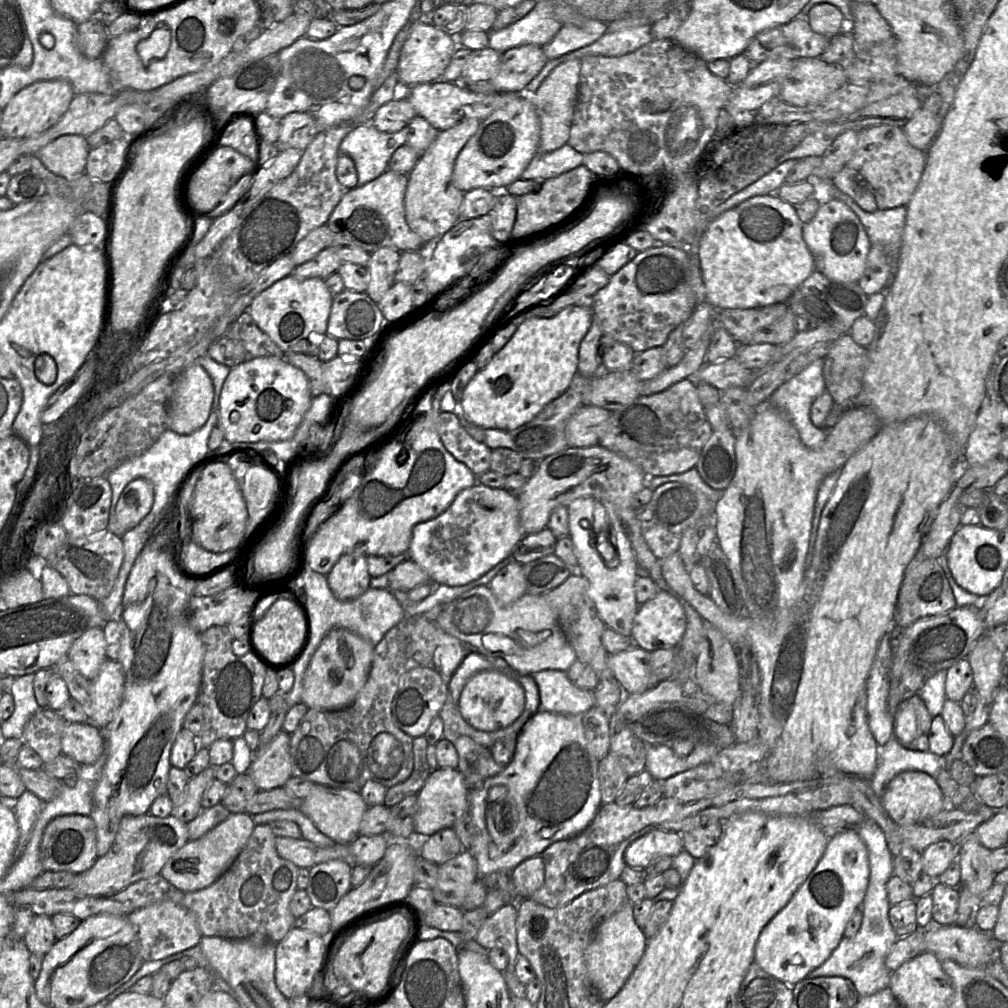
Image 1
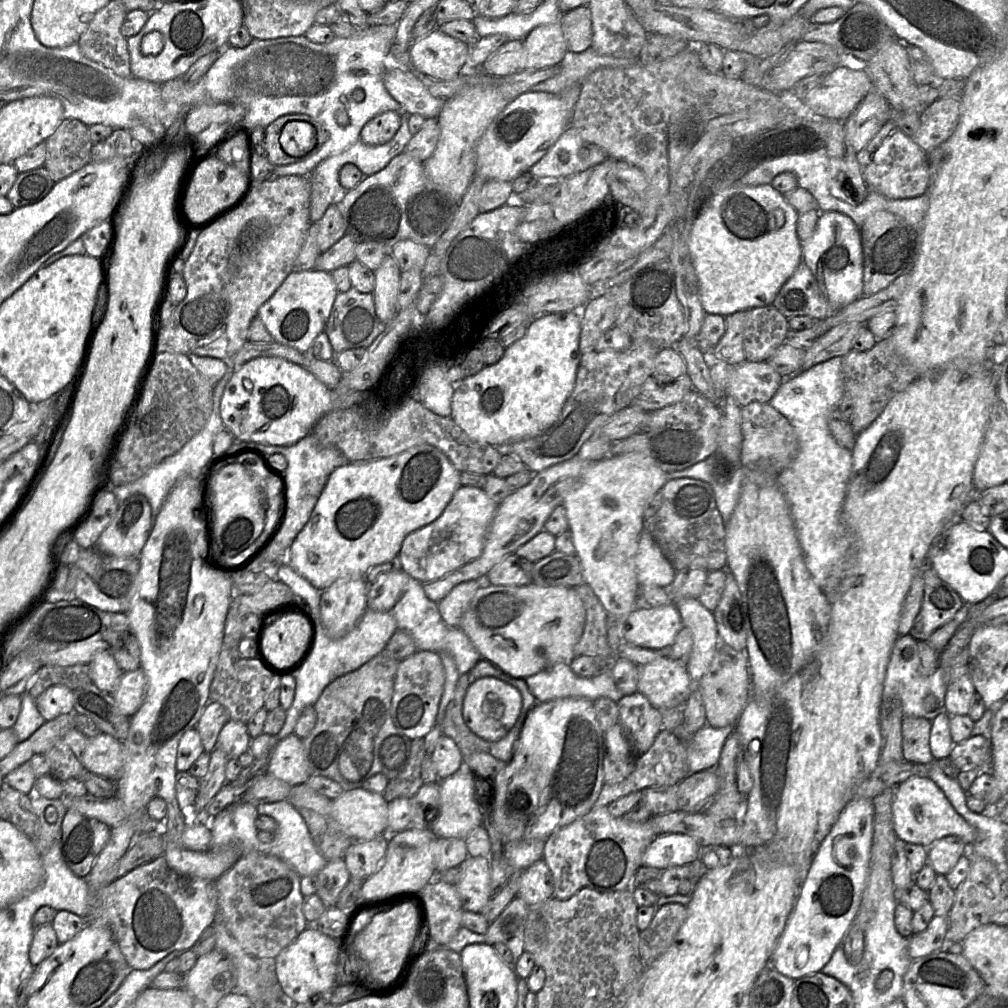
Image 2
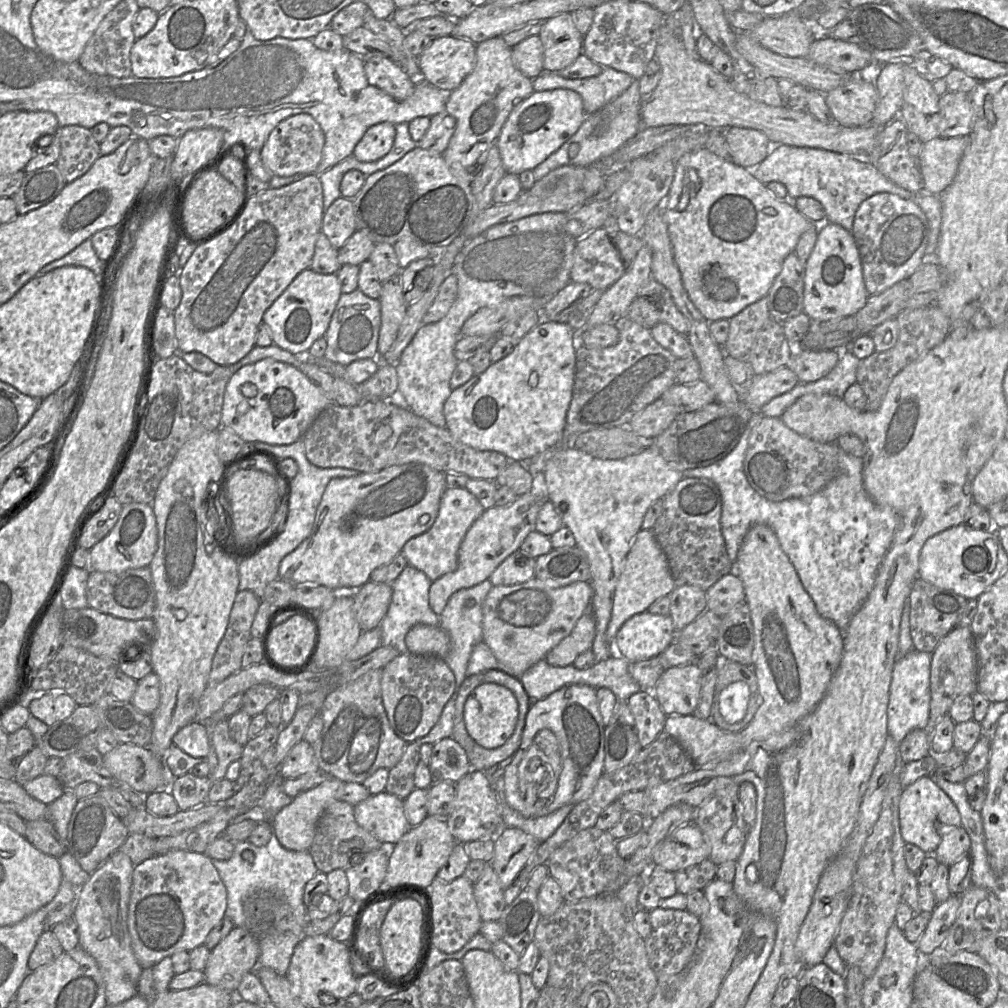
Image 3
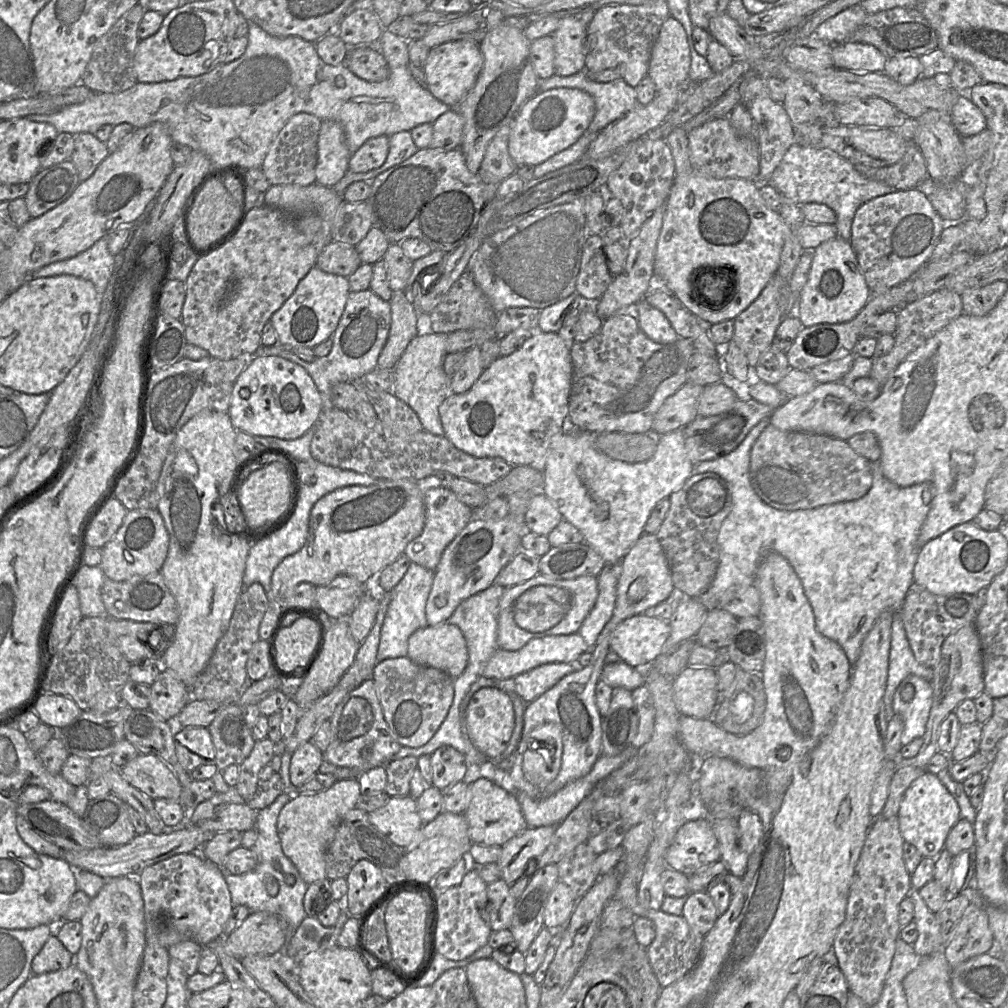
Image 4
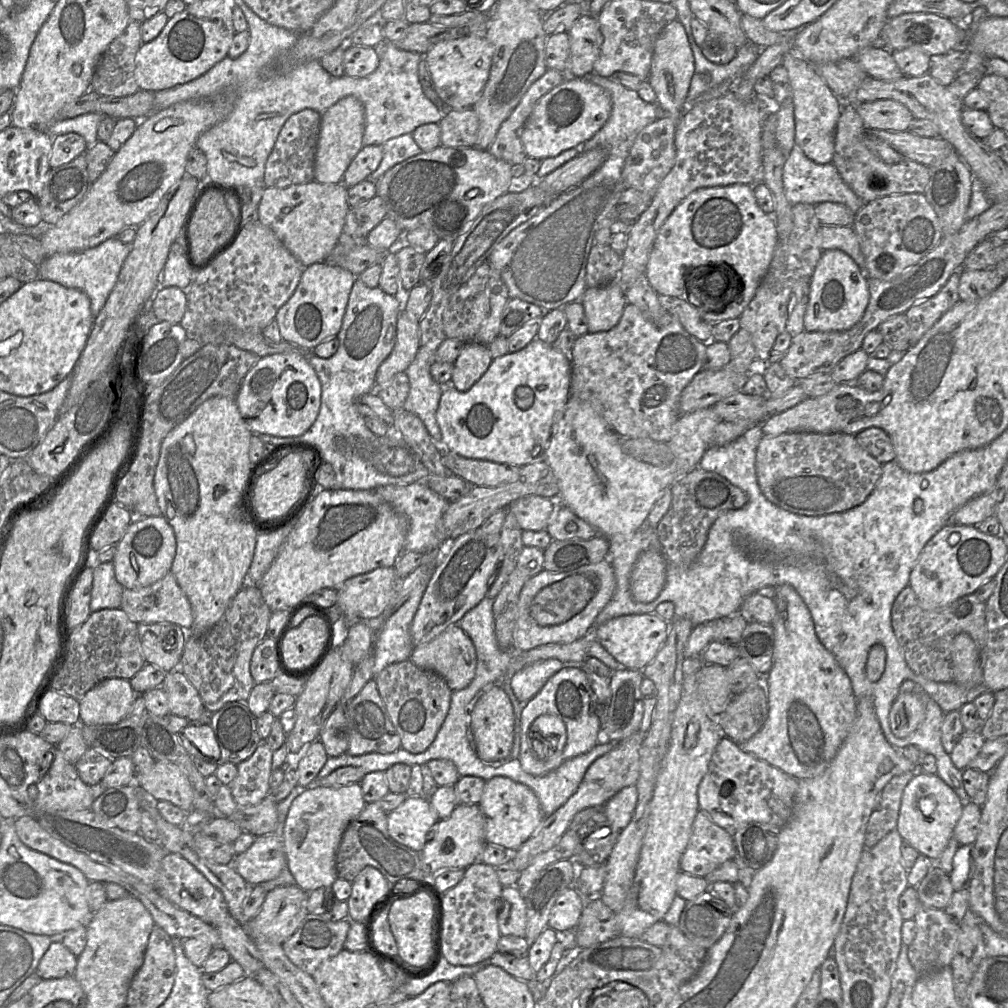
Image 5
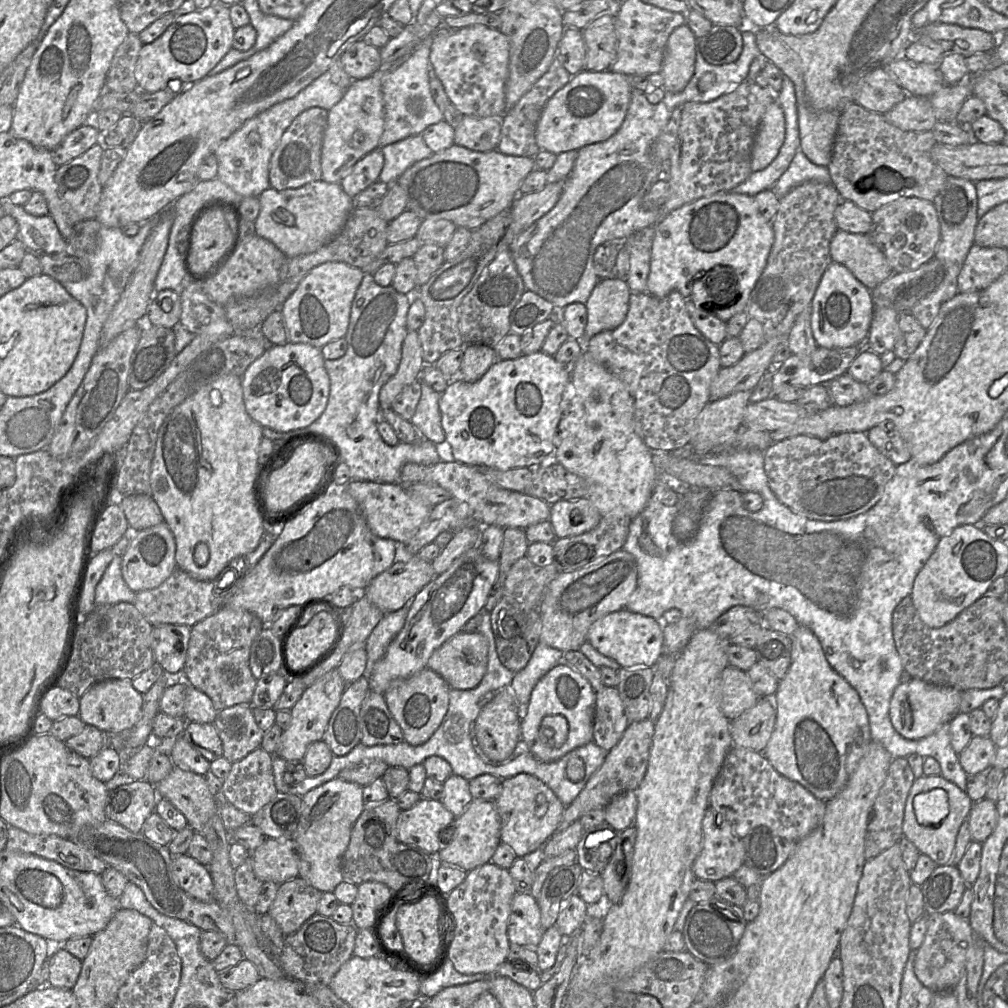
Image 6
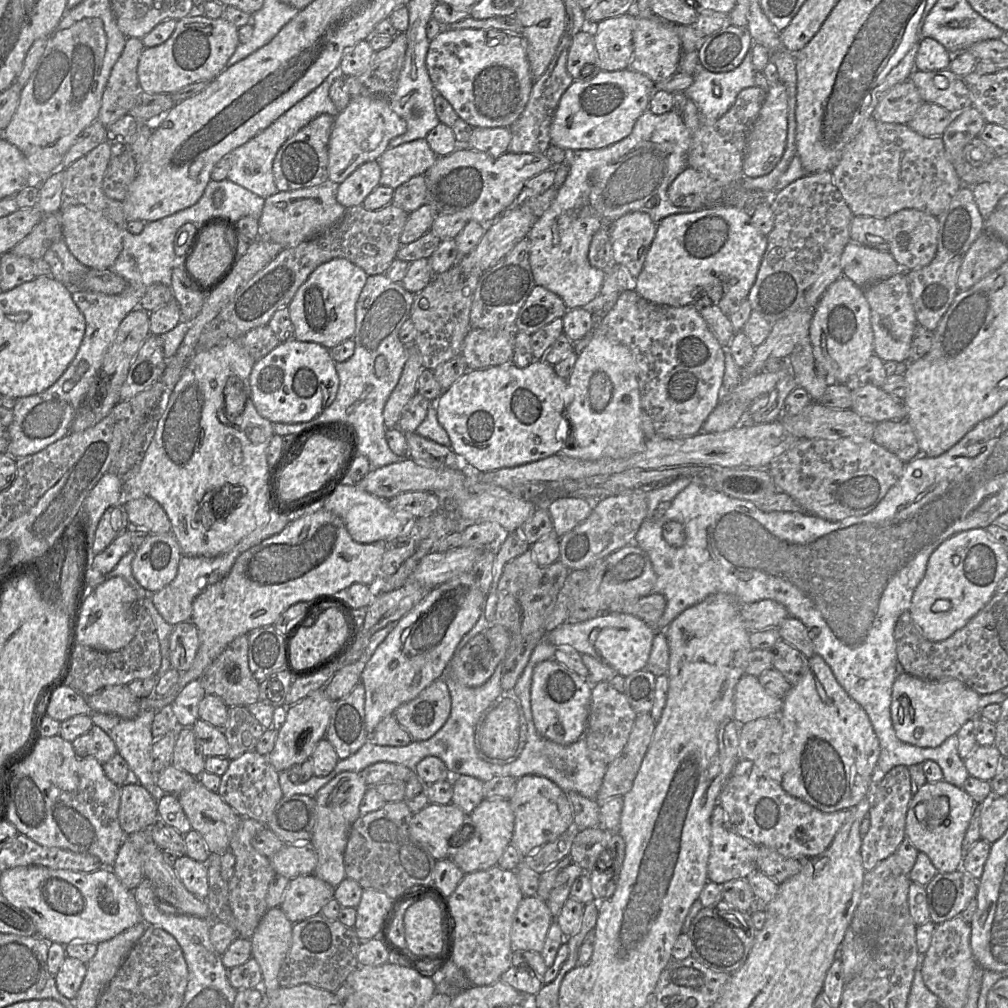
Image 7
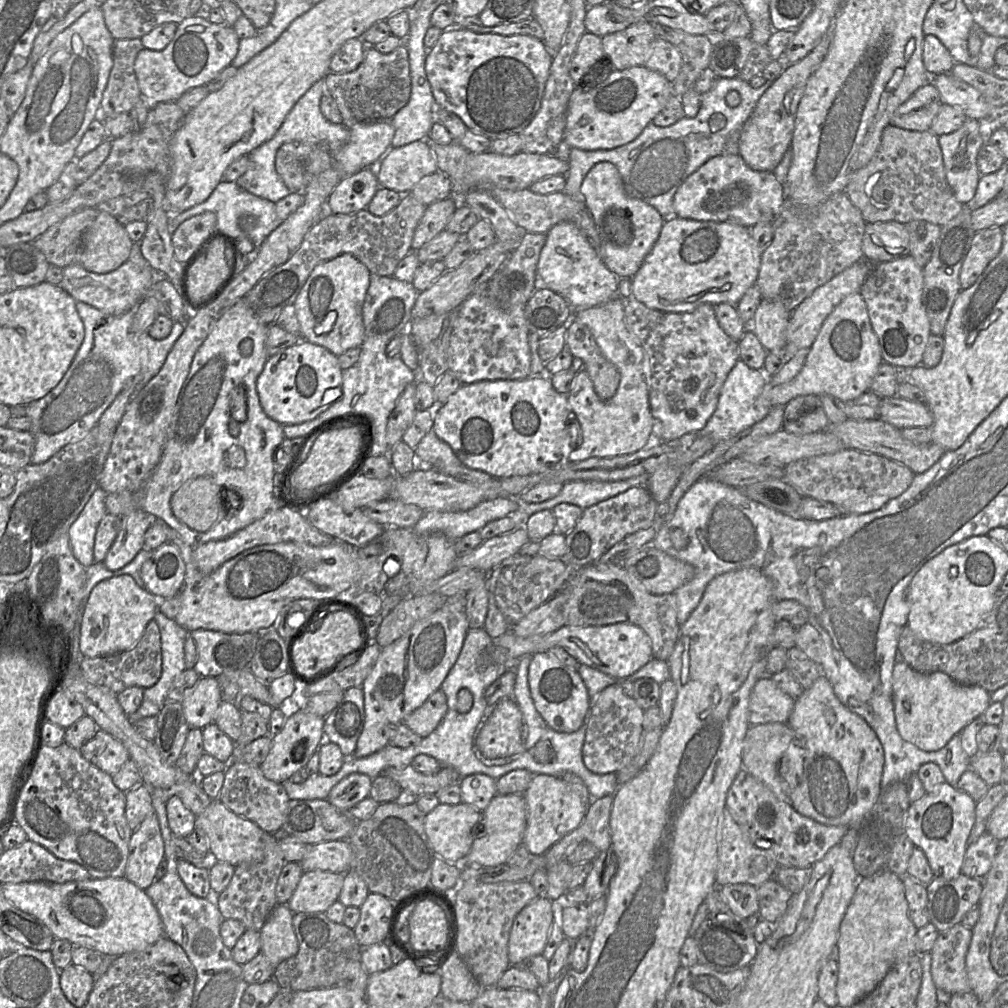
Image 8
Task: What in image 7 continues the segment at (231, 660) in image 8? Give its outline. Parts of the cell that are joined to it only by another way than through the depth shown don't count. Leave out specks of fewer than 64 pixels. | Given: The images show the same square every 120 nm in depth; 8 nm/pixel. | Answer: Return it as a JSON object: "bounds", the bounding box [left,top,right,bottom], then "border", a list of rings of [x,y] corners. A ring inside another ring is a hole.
{"bounds":[170,621,200,671],"border":[[[191,621],[174,626],[170,635],[170,663],[177,671],[187,671],[200,646],[199,631]]]}

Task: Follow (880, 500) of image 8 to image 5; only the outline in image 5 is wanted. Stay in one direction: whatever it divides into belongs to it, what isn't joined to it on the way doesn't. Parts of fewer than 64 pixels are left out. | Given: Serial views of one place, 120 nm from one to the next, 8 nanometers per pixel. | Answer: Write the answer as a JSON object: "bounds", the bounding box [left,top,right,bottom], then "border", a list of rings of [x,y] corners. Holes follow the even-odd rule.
{"bounds":[756,432,882,516],"border":[[[791,432],[784,433],[775,437],[763,436],[756,451],[756,475],[760,489],[764,496],[778,507],[798,515],[822,516],[832,513],[844,512],[863,503],[870,495],[878,482],[882,465],[869,453],[860,447],[856,436],[845,433],[818,434],[811,432]]]}

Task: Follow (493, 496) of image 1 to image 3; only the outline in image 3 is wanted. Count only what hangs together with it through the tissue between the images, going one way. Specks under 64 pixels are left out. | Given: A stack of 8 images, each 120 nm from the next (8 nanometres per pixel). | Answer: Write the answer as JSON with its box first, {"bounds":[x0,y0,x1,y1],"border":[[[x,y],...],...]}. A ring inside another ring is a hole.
{"bounds":[401,488,483,582],"border":[[[447,488],[441,498],[439,512],[432,527],[410,539],[401,554],[408,565],[422,571],[433,582],[458,567],[460,545],[473,523],[483,514],[483,506],[466,488]]]}

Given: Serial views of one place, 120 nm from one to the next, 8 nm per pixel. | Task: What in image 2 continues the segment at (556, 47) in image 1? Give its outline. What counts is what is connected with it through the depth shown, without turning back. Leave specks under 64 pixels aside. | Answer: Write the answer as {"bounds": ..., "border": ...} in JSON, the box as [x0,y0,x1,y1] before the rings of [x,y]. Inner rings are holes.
{"bounds":[559,5,592,53],"border":[[[581,5],[563,13],[559,23],[569,52],[580,53],[591,47],[592,20],[587,5]]]}

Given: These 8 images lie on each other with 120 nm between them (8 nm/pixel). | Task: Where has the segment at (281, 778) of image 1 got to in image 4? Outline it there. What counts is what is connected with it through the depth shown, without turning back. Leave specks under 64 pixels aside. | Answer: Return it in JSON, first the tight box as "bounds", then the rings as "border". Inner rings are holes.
{"bounds":[289,740,323,787],"border":[[[311,740],[302,743],[291,756],[289,775],[292,785],[301,787],[319,772],[323,761],[323,752]]]}

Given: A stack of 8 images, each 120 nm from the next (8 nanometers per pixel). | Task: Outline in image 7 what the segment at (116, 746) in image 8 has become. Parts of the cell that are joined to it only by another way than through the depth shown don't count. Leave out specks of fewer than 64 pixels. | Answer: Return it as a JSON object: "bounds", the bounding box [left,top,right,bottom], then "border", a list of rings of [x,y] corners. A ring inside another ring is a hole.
{"bounds":[71,725,117,764],"border":[[[92,725],[88,732],[71,742],[80,758],[94,758],[103,764],[117,754],[113,740],[98,726]]]}

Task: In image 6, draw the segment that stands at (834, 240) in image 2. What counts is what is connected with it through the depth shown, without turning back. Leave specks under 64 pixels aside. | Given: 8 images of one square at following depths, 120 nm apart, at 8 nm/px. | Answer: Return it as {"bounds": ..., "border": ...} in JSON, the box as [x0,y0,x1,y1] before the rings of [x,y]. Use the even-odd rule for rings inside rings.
{"bounds":[810,261,873,349],"border":[[[832,261],[811,302],[810,324],[817,346],[836,349],[864,345],[873,318],[871,292],[842,264]]]}

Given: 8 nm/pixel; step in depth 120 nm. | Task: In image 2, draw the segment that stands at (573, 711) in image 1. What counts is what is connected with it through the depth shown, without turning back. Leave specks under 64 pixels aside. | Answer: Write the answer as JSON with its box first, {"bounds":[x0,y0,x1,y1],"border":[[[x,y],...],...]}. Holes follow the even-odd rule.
{"bounds":[525,663,624,703],"border":[[[557,663],[527,677],[525,682],[537,703],[562,698],[586,698],[594,701],[601,697],[611,699],[617,703],[624,696],[615,685],[611,668],[593,677],[580,677],[571,670],[569,663]]]}

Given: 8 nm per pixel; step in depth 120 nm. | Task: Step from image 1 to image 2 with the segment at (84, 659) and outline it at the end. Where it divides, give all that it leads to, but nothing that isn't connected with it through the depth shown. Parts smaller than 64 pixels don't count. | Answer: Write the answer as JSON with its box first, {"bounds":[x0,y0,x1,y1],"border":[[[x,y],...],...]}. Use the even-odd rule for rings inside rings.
{"bounds":[88,651,123,695],"border":[[[98,651],[88,665],[92,682],[99,689],[112,695],[118,688],[123,674],[113,657],[112,651]]]}

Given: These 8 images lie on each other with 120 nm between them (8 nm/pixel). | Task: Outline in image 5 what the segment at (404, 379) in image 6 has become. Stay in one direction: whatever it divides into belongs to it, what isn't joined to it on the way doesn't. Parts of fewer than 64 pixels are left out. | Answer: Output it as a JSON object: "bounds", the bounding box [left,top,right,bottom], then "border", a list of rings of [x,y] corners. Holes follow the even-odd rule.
{"bounds":[376,310,419,387],"border":[[[402,310],[397,317],[394,347],[377,369],[376,387],[384,386],[395,374],[404,372],[414,360],[419,347],[419,321]]]}

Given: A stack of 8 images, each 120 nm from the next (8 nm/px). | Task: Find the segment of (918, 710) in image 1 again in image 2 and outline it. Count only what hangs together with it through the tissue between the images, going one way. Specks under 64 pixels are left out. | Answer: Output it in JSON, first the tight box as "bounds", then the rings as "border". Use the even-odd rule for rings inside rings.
{"bounds":[902,716,934,765],"border":[[[906,716],[902,722],[904,760],[913,764],[930,765],[934,757],[930,749],[932,721],[923,717]]]}

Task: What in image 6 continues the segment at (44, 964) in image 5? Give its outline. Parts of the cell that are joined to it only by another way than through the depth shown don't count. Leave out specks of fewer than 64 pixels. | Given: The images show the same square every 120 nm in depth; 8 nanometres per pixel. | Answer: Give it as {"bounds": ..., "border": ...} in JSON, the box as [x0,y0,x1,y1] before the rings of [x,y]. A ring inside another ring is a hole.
{"bounds":[49,949,82,990],"border":[[[60,949],[49,958],[49,986],[72,990],[77,982],[81,968],[82,961],[65,949]]]}

